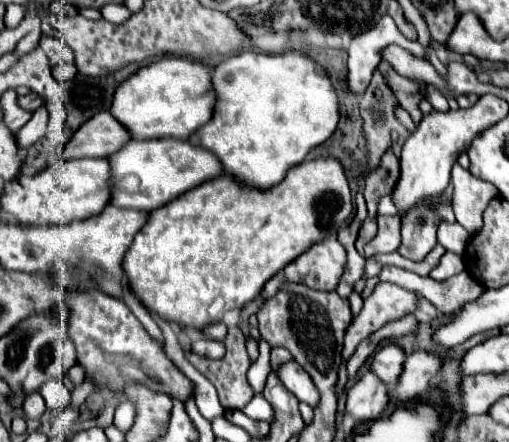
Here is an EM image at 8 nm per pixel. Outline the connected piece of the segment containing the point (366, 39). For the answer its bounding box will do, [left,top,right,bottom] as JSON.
[348,16,426,94]

